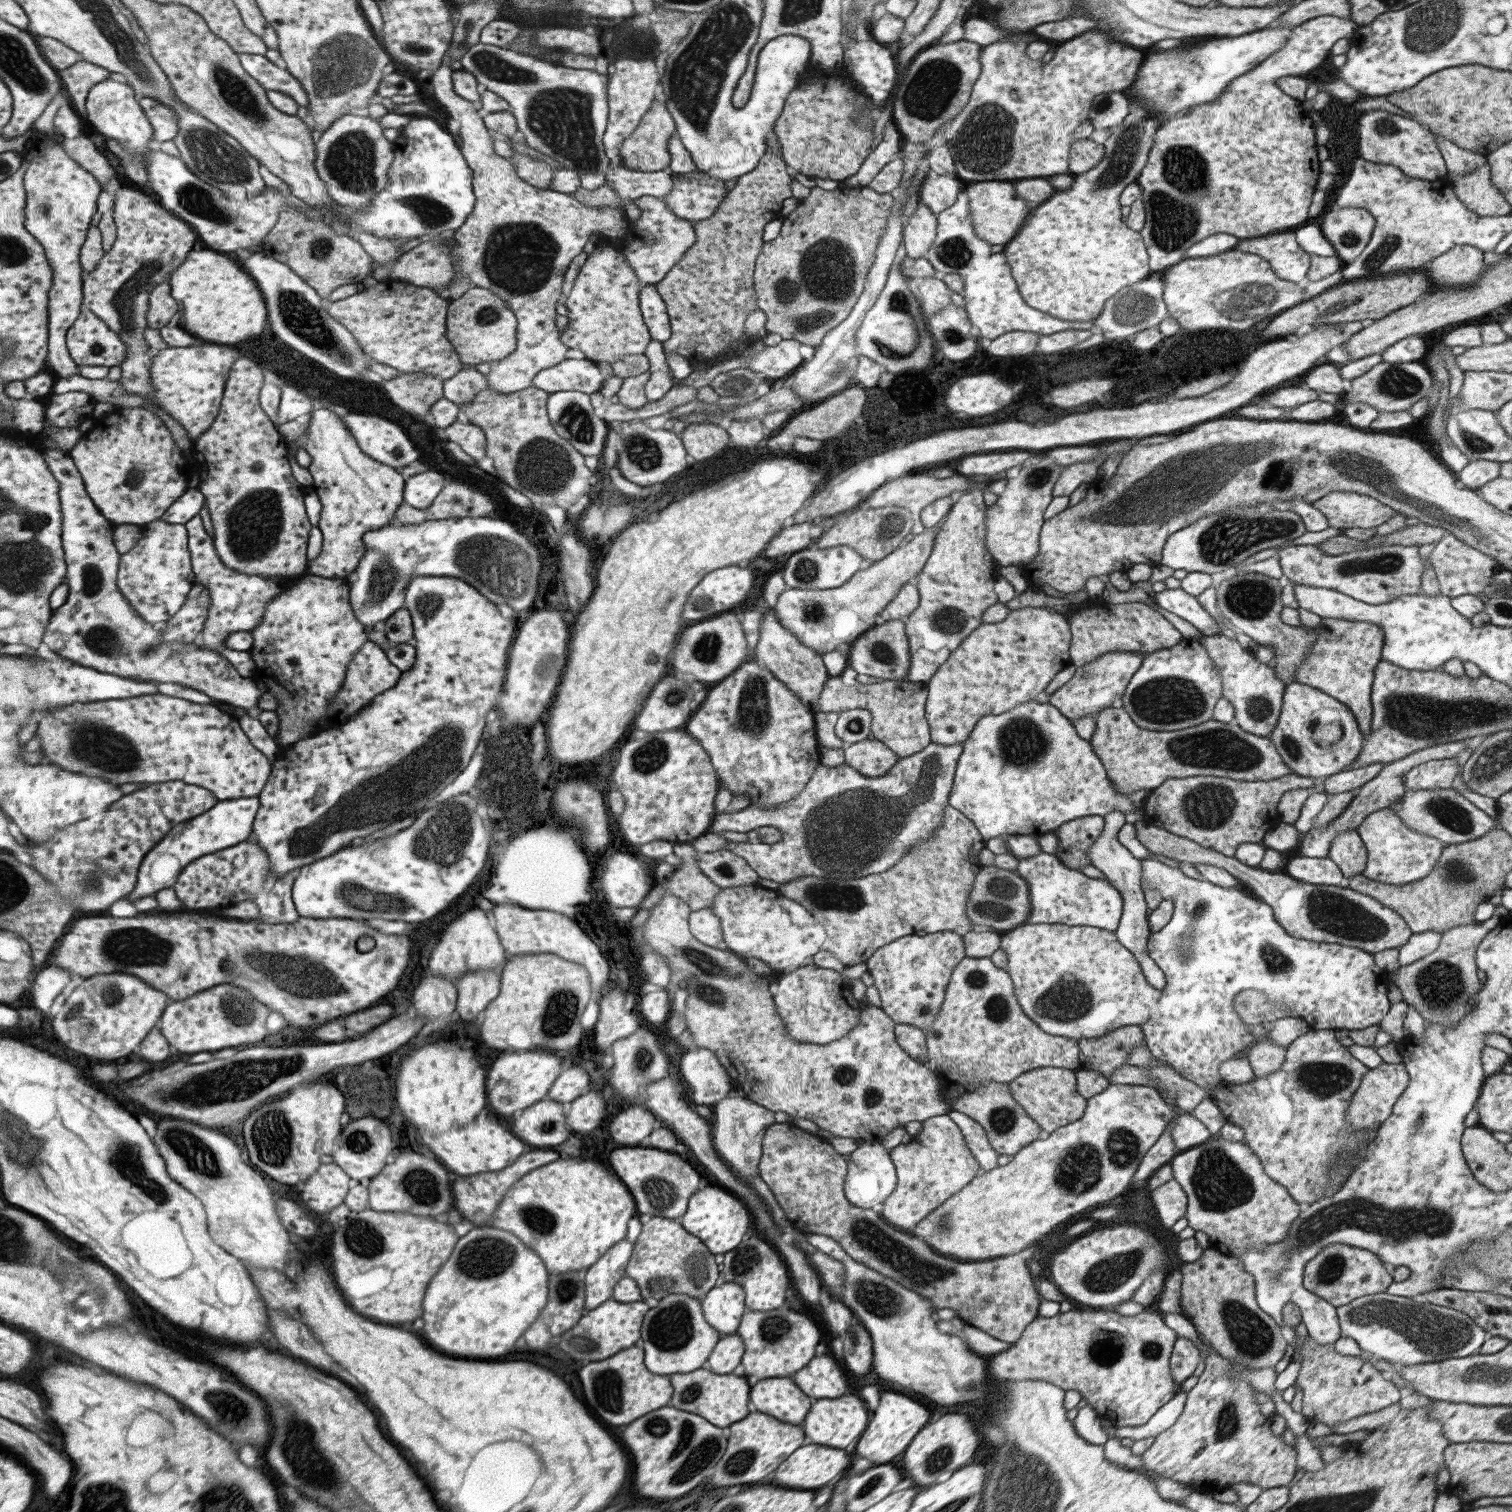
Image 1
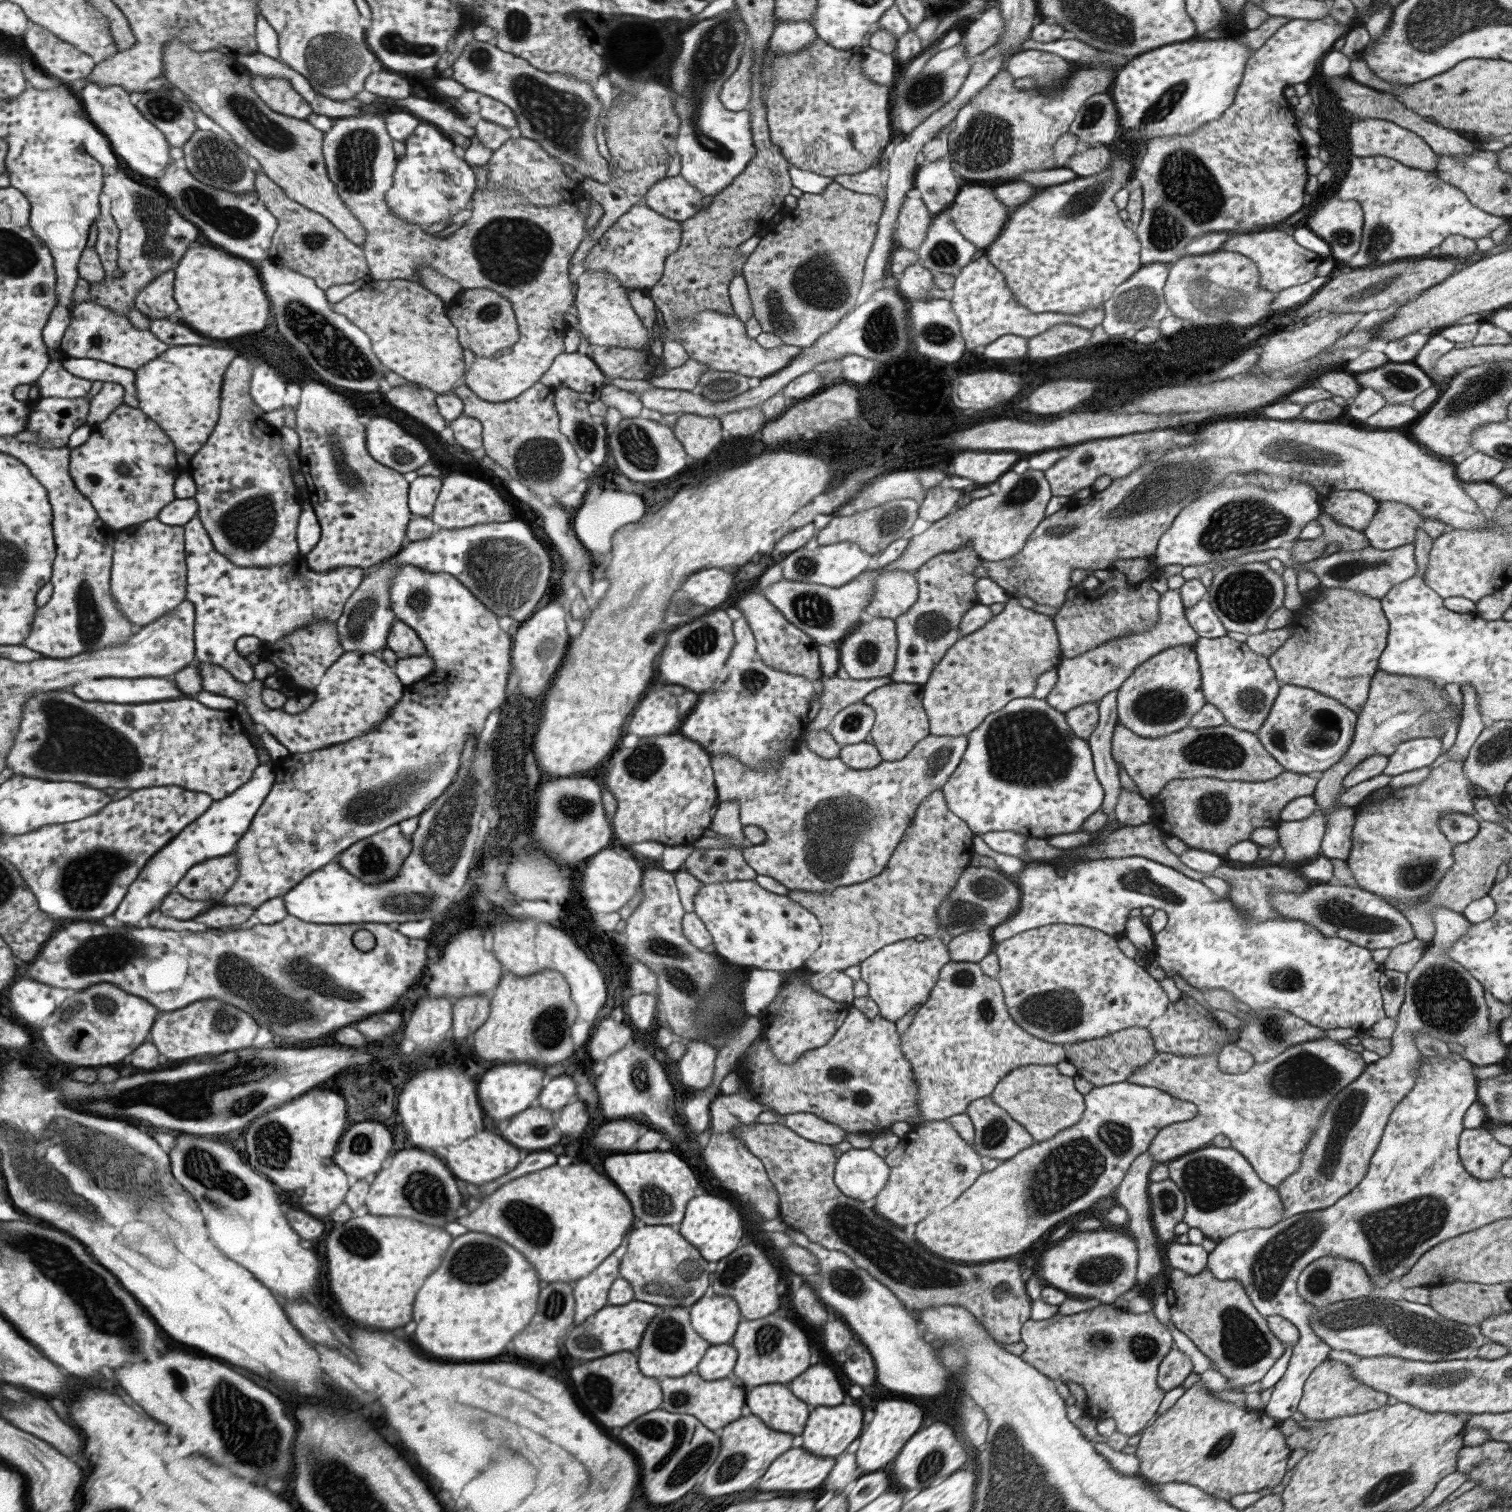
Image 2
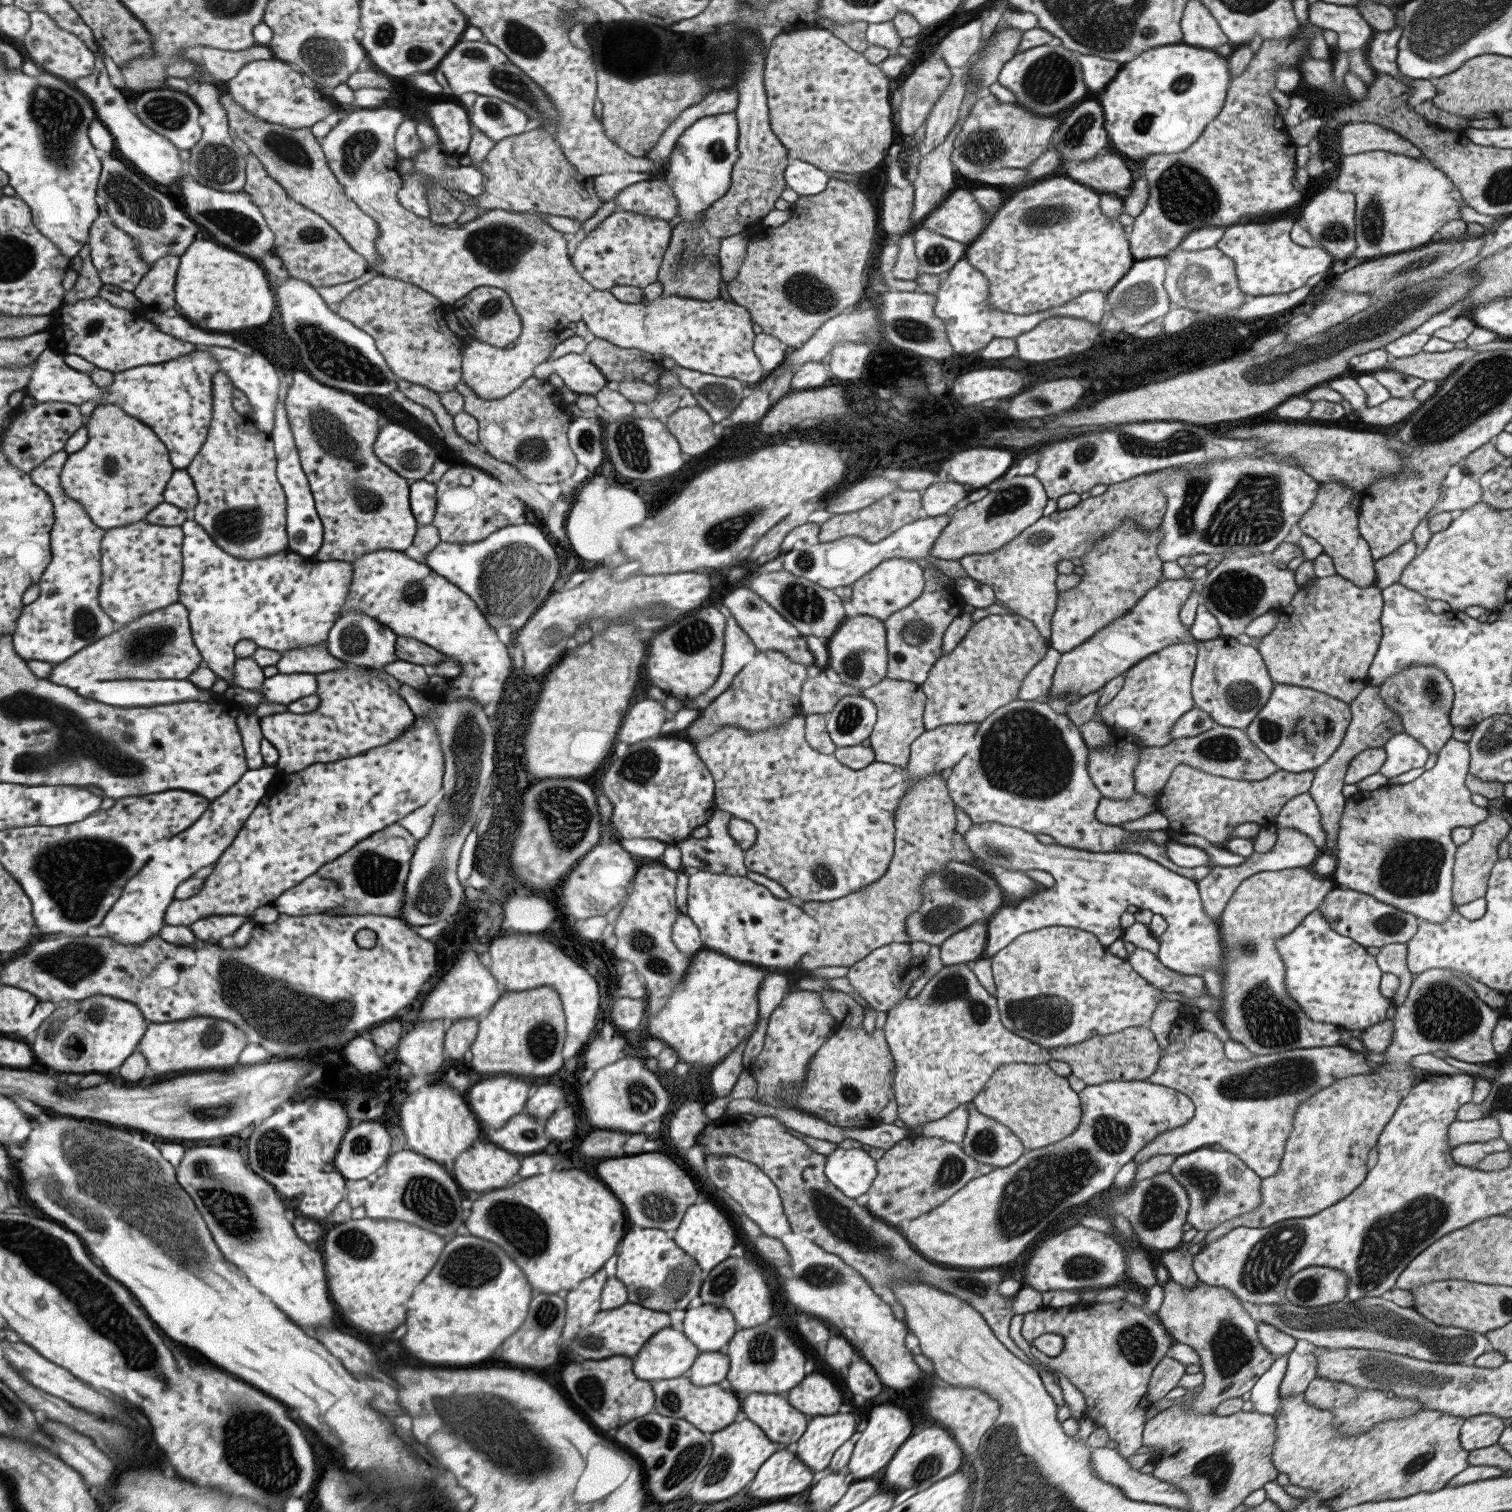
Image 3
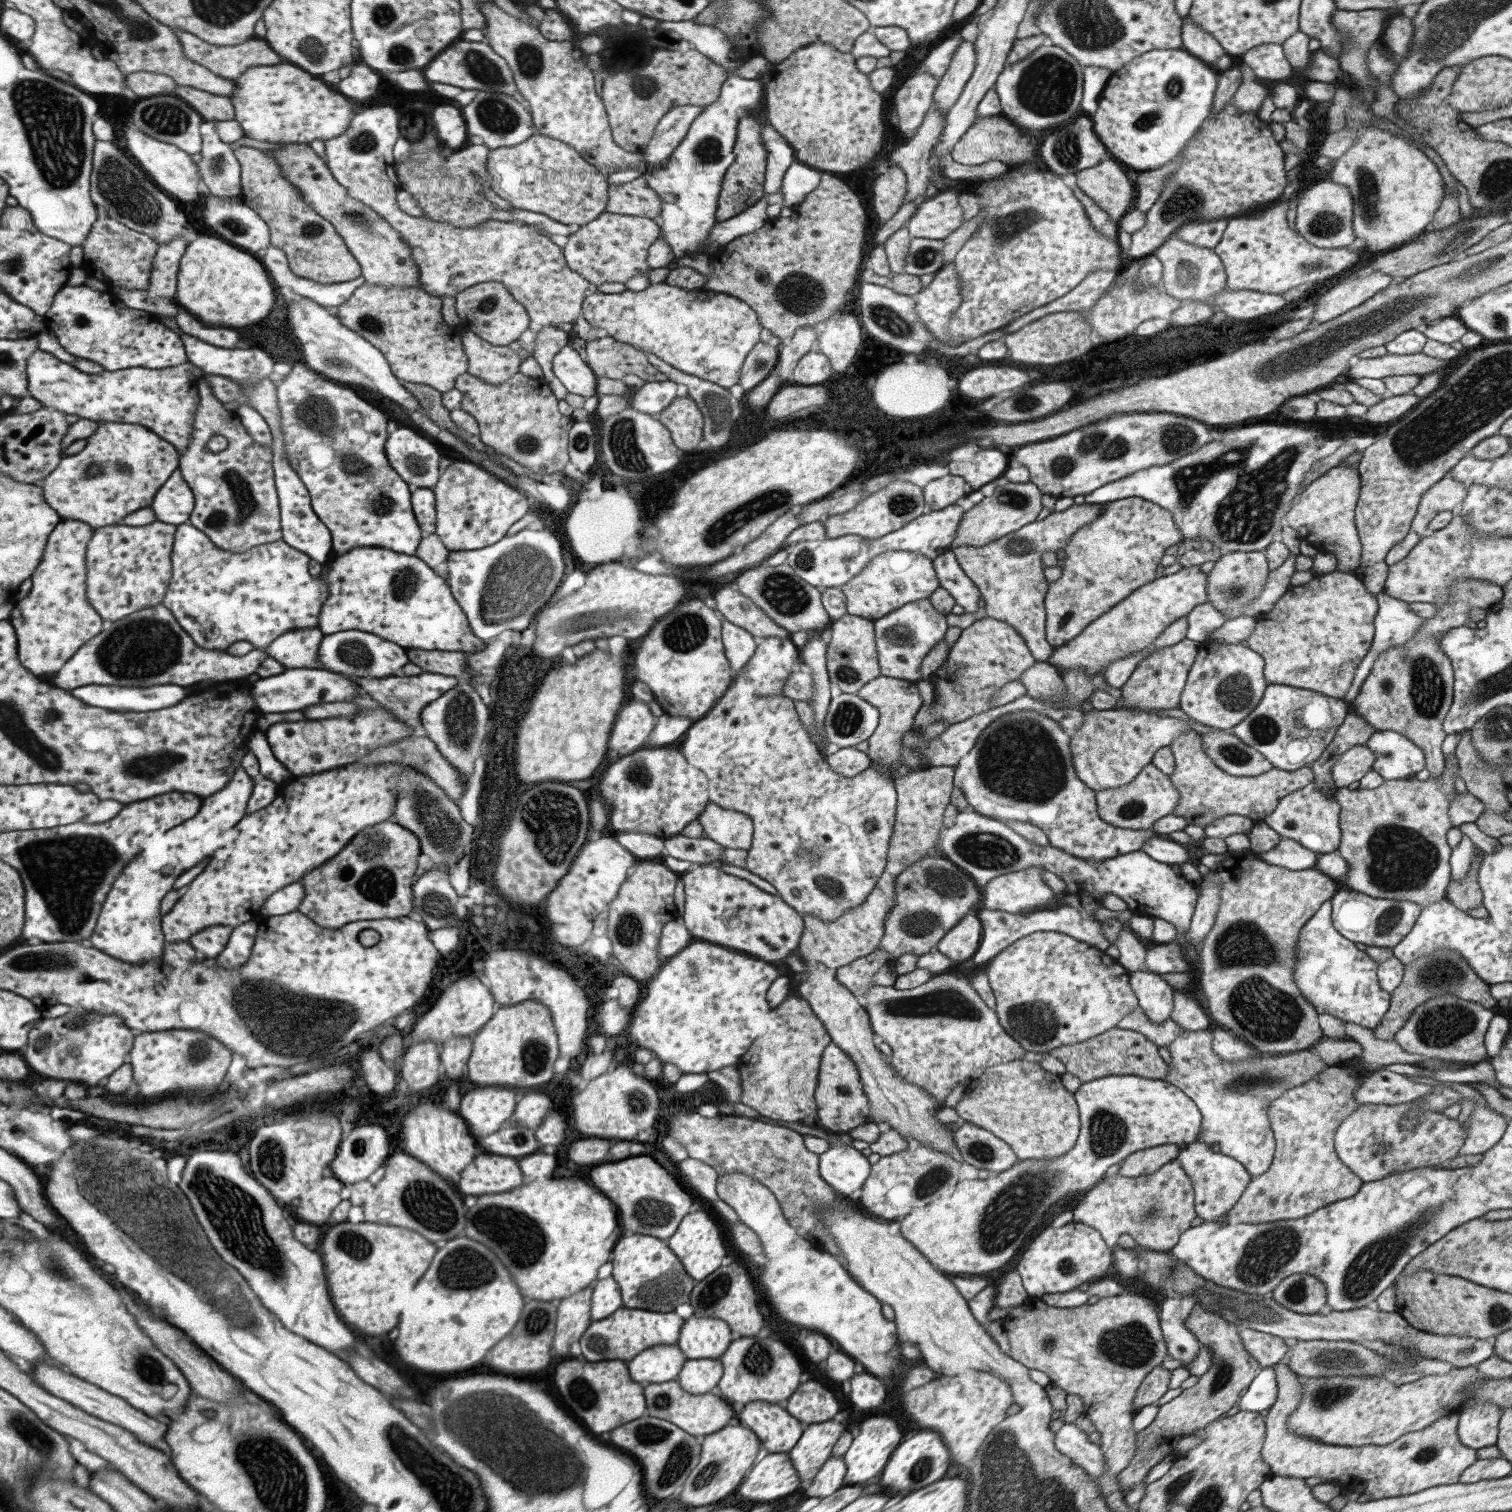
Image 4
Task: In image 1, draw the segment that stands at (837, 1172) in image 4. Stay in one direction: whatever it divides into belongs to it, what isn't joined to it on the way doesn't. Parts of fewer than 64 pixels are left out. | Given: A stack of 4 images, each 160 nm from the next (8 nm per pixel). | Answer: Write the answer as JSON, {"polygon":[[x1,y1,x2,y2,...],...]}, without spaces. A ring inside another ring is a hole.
{"polygon":[[859,1141,855,1150,849,1153,846,1165,844,1197,857,1208,878,1209,896,1185,896,1172,889,1151,881,1145,881,1142,865,1143]]}

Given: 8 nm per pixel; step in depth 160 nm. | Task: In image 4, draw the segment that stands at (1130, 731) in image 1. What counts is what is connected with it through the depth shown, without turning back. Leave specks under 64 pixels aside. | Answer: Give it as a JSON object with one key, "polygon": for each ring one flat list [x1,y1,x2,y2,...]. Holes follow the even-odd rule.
{"polygon":[[1228,731,1205,733,1200,745,1213,763,1231,776,1259,776,1272,768,1262,754]]}

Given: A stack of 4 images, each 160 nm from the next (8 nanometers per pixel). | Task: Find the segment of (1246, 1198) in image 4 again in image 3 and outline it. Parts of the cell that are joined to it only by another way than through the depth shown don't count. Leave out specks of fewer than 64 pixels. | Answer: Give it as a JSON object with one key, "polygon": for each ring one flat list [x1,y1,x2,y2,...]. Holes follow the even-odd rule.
{"polygon":[[1433,968,1413,976,1405,1001,1395,1008,1395,1014,1392,1017,1392,1040,1382,1053,1383,1062,1365,1075,1337,1079,1327,1088,1318,1090,1295,1109,1280,1167,1273,1176,1261,1179,1261,1204,1256,1210,1230,1218,1217,1228,1206,1231,1205,1244,1215,1242,1232,1228,1265,1228,1280,1220,1313,1216,1347,1196,1365,1178,1369,1151,1376,1146,1380,1132,1397,1109,1401,1098,1407,1094,1418,1079,1415,1077,1413,1066,1410,1063,1413,1056,1439,1051,1440,1055,1446,1052,1446,1055,1443,1056,1449,1055,1461,1062,1471,1064,1489,1062,1497,1058,1497,1053,1493,1051,1491,1045,1491,1031,1495,1027,1498,1017,1493,1009,1483,1004,1475,996,1475,992,1467,986,1467,983,1457,980,1457,976,1453,976,1449,969]]}

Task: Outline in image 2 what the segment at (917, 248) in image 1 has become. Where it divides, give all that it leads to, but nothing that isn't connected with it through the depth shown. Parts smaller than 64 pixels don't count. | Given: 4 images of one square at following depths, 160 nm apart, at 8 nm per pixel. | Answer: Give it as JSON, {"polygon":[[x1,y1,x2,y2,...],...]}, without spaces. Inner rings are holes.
{"polygon":[[913,186,905,193,893,229,896,245,916,250,923,242,933,216,927,210,920,192]]}

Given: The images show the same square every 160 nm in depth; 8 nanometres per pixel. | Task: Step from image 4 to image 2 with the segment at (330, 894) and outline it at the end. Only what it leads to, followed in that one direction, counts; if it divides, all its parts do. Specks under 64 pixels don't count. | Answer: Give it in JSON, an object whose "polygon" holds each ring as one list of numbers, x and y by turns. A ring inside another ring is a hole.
{"polygon":[[392,825,373,834,373,836,369,836,369,838,360,840,347,851,344,851,342,855,339,855,337,860,366,883,375,884,393,878,408,852,409,842,399,834,399,827]]}

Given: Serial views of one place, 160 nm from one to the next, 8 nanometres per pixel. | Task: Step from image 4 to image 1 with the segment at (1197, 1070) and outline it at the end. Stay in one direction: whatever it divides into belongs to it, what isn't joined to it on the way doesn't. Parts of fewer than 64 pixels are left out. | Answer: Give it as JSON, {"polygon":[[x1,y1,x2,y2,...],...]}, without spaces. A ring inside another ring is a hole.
{"polygon":[[1310,1030,1306,1034,1293,1040,1285,1049,1284,1063,1279,1070,1265,1076,1254,1076,1253,1080,1245,1084,1227,1084,1220,1082,1214,1088,1206,1090,1202,1086,1183,1078,1172,1066,1152,1057,1148,1066,1133,1066,1123,1063,1119,1065,1108,1078,1113,1085,1145,1085,1163,1089,1165,1094,1173,1100,1173,1104,1181,1111,1191,1112,1203,1100,1211,1100,1226,1122,1232,1122,1243,1130,1245,1143,1260,1160,1264,1173,1277,1184,1284,1186,1289,1196,1302,1207,1317,1202,1324,1196,1326,1180,1332,1170,1332,1160,1340,1154,1342,1158,1352,1156,1364,1142,1375,1138,1376,1130,1350,1131,1345,1115,1349,1107,1349,1099,1361,1082,1365,1070,1361,1062,1357,1061,1343,1046,1333,1041,1330,1033],[1189,1113,1179,1115,1171,1131,1175,1154,1197,1146,1211,1137,1213,1135,1205,1128,1205,1125]]}

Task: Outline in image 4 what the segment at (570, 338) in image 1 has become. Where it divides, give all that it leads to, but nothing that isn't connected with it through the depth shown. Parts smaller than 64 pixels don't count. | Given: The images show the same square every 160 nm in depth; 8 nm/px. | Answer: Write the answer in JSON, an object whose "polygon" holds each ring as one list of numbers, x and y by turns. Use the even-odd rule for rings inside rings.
{"polygon":[[664,283,648,285,637,292,625,289,623,292,611,294,595,290,585,297,580,312,600,334,650,352,685,375,698,376,726,389,738,383,741,365,752,346,759,341,759,331,762,329,752,308,737,297,703,288,683,290]]}

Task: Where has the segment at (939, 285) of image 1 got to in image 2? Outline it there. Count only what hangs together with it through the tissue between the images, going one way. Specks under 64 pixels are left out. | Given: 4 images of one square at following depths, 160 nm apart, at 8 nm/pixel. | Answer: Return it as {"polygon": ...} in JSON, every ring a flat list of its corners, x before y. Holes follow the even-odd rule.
{"polygon":[[919,263,908,266,896,276,899,294,905,299,931,299,927,294,932,286,935,287,932,274]]}

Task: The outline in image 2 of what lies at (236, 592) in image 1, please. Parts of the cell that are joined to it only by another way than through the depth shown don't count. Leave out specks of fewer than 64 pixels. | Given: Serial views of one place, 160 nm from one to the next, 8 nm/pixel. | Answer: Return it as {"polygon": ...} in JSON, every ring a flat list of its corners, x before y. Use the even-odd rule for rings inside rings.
{"polygon":[[199,517,185,526,188,556,188,599,196,604,196,656,199,662,218,664,244,683,250,683,260,673,257,668,241,656,236,644,242,636,258,636,262,644,276,643,280,638,291,634,295,629,314,625,323,620,335,622,344,614,345,605,360,587,367,570,356,567,343,567,329,572,315,572,309,568,305,556,296,558,283,566,241,567,229,557,216,550,212,536]]}

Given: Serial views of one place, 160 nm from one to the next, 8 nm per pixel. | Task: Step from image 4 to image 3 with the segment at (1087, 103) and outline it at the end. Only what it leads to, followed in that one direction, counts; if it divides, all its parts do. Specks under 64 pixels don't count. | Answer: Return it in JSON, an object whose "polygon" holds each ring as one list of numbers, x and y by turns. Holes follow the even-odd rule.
{"polygon":[[1076,53,1082,79,1089,92,1100,93,1105,85,1115,77,1120,65,1097,55]]}

